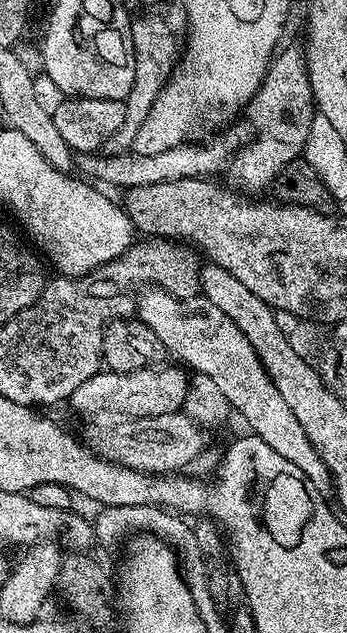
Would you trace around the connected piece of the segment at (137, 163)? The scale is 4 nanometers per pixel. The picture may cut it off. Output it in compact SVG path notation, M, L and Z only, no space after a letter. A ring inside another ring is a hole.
M211 141L208 145L199 146L199 143L188 143L178 145L169 151L161 151L155 157L143 155L139 152L128 151L126 153L116 153L110 159L111 161L102 161L95 155L83 155L78 158L77 165L88 173L88 178L96 182L107 185L123 185L124 190L142 185L152 185L153 183L169 183L182 177L201 177L210 178L211 173L222 174L229 164L229 158L232 156L233 148L227 141ZM91 176L91 177L90 177ZM99 180L99 181L98 181ZM107 184L107 185L106 185Z

